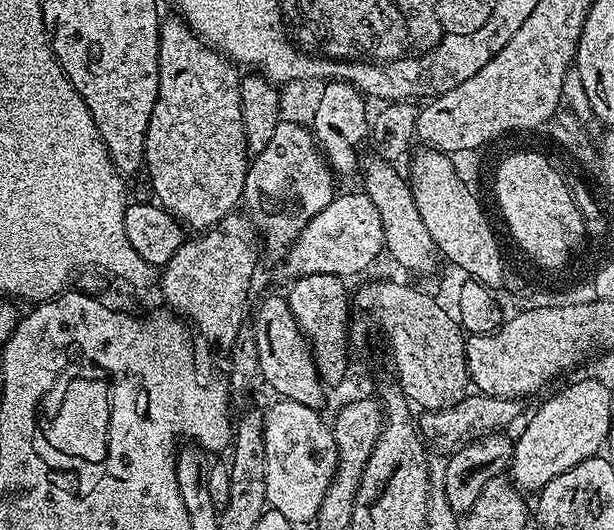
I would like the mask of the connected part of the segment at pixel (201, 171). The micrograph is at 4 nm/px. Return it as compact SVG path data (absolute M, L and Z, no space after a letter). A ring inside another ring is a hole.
M161 20L161 33L159 34L159 94L155 102L155 110L151 110L151 122L147 126L145 135L145 163L144 171L149 171L149 184L153 187L156 203L166 208L169 213L180 220L186 229L204 230L213 228L226 214L234 211L242 203L245 195L245 179L249 169L251 153L245 141L243 130L243 110L241 109L241 76L238 69L226 57L222 56L215 48L209 47L184 20Z

